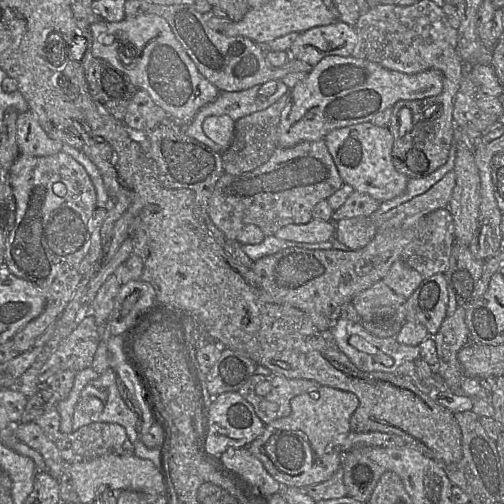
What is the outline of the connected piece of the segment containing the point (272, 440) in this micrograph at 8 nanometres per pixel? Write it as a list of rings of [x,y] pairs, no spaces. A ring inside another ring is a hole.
[[[321,385],[295,396],[290,405],[290,414],[267,424],[264,432],[247,448],[283,487],[301,488],[325,482],[341,467],[343,454],[337,449],[337,443],[351,431],[350,418],[359,406],[359,399],[351,392]]]

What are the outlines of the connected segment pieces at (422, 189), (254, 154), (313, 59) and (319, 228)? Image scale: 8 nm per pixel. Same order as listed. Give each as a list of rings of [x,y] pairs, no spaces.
[[[453,142],[448,161],[438,168],[436,171],[430,175],[417,178],[409,179],[406,190],[399,196],[391,199],[380,202],[380,206],[377,210],[377,214],[383,214],[389,210],[401,205],[404,202],[411,200],[412,198],[425,193],[428,191],[434,184],[441,180],[448,172],[452,171],[455,166],[456,161],[456,143]]]
[[[289,91],[264,110],[246,115],[235,122],[234,137],[230,146],[222,153],[225,173],[241,175],[269,160],[277,148],[277,130],[280,115],[289,97]]]
[[[342,21],[299,33],[288,52],[292,58],[316,65],[329,55],[350,56],[358,40],[356,28]]]
[[[312,219],[306,224],[289,224],[279,229],[275,236],[279,239],[298,243],[321,243],[335,238],[336,224],[331,221]]]

